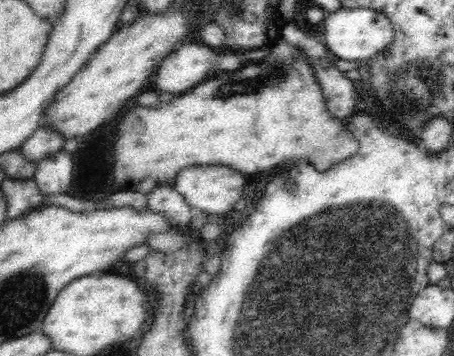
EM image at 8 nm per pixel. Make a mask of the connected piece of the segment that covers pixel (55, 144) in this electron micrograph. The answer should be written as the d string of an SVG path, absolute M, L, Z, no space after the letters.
M39 126L18 149L25 156L25 160L29 160L36 165L38 161L41 161L50 153L63 149L65 140L65 136L55 132L53 128Z

